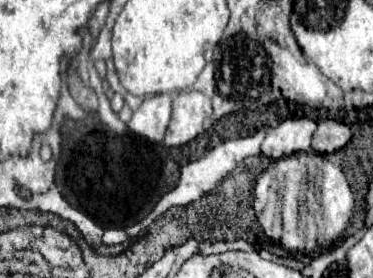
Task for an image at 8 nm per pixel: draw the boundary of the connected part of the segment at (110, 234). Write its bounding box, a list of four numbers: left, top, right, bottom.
[103,229,129,245]

